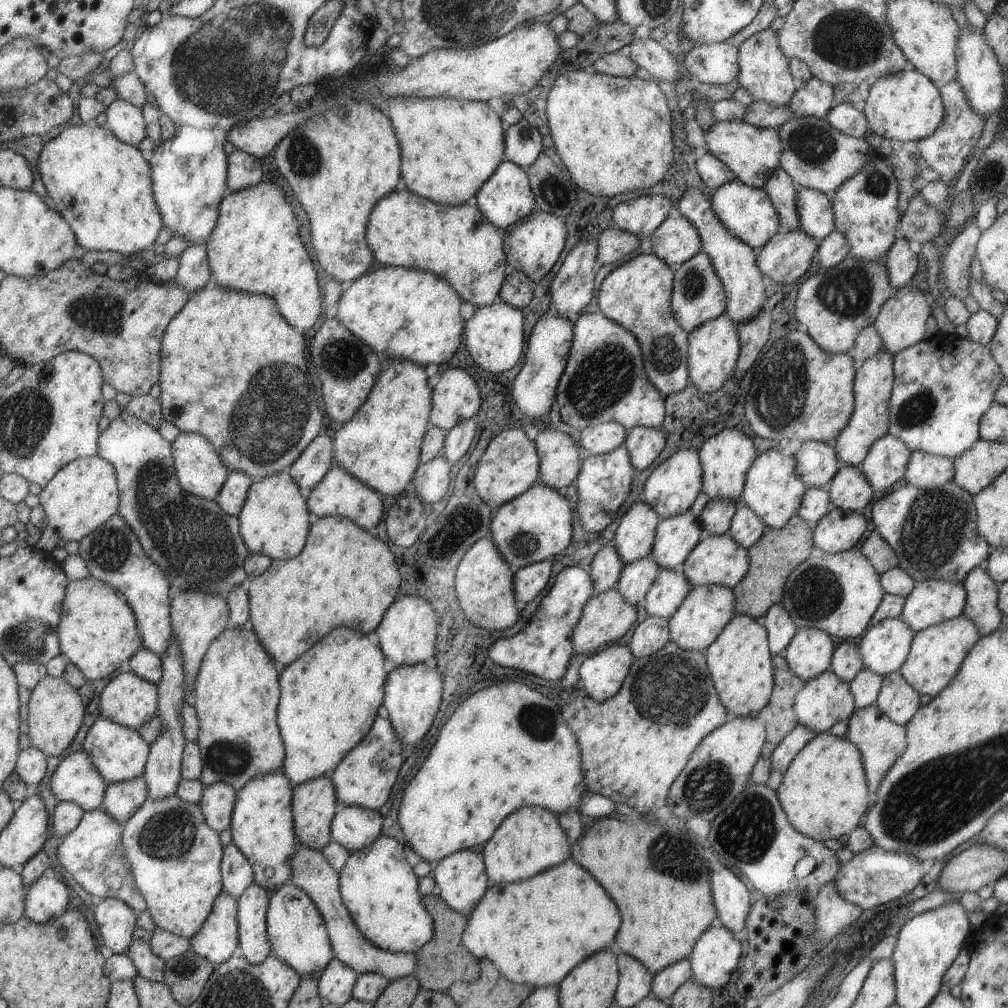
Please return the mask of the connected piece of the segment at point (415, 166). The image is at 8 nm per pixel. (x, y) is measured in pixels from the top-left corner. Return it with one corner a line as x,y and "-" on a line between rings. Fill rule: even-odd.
387,97
385,99
386,108
385,113
389,117
391,124
393,125
393,130
395,136
398,140
398,145
400,148
400,162
401,162
401,178
405,180
405,186
427,198
428,201
436,202
440,205
460,205
463,203
471,203
475,193
479,190
479,187
491,176
491,173
495,170
495,167
504,158
504,130
502,129
502,124
500,118
497,114
487,105
487,101
468,101
468,100
455,100
452,98
445,97

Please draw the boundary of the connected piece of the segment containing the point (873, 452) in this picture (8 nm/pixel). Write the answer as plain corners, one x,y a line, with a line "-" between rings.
887,433
869,448
859,469
865,475
871,490
885,495
893,483
904,477
910,454
901,440

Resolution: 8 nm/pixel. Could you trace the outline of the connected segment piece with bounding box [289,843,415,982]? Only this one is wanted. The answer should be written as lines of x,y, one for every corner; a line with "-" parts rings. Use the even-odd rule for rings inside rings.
297,843
295,854
291,856
291,878
289,881
290,884
303,890
311,898
323,918
334,957
343,965
349,966
356,975
381,974
389,982
396,978
415,974
414,953
392,953
379,949
359,933
357,926
352,922
343,905
338,874
327,864
327,860
320,851
305,848

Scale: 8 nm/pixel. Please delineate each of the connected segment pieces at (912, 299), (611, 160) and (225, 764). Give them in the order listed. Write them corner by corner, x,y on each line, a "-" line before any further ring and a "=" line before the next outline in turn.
909,285
899,288
899,290
895,289
891,298
883,302
873,324
877,336
881,338
882,349
893,356
897,352
924,340
929,334
925,320
930,314
931,309
927,306
921,291
911,288
=
590,65
584,69
565,71
552,81
546,96
548,129
556,153
575,186
589,194
613,196
627,190
649,188
663,178
671,164
674,146
671,113
657,81
601,74
=
228,626
213,638
209,644
199,672
193,682
194,690
191,705
195,708
198,720
197,744
202,760
200,782
209,786
213,782
225,782
235,792
257,776
282,770
285,750
277,727
277,706
280,696
278,667
269,654
263,650
252,629
231,628

